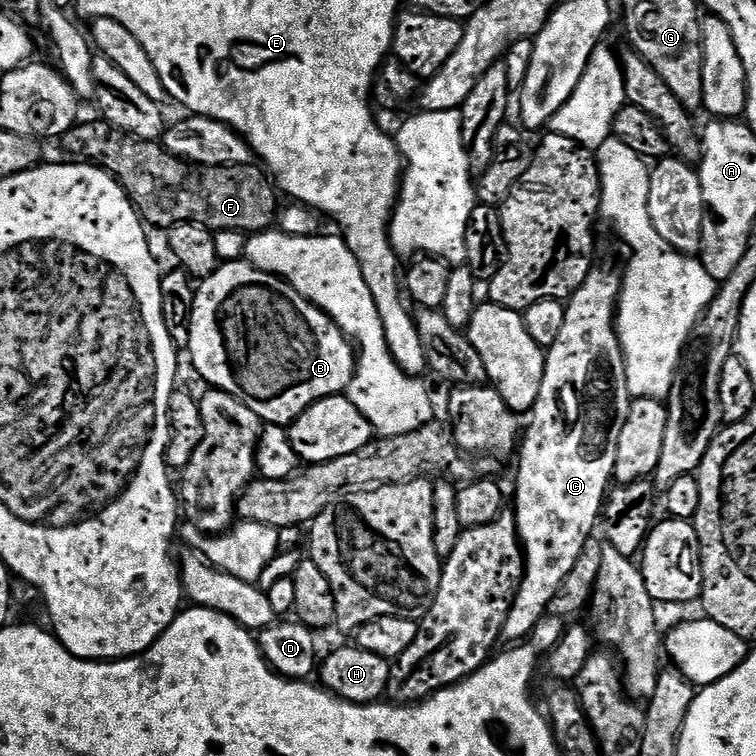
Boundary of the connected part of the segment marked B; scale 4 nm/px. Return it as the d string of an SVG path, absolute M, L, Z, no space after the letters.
M243 258L221 263L214 274L199 281L186 352L192 355L197 374L208 386L216 390L232 390L237 384L250 410L254 410L265 425L276 424L272 426L291 425L314 402L347 393L352 377L356 375L358 359L353 341L323 309L298 294L298 290L286 280L258 270Z

